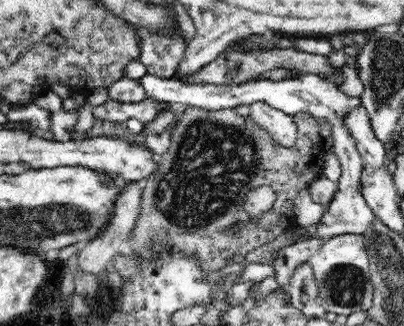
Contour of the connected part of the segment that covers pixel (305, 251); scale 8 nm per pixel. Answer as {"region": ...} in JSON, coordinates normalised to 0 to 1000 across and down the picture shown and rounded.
{"region":[[[755,730],[738,742],[725,742],[715,755],[705,755],[688,770],[686,791],[666,804],[668,816],[681,822],[681,862],[691,877],[705,887],[725,850],[733,822],[745,816],[745,807],[772,801],[804,736],[787,730]]]}

